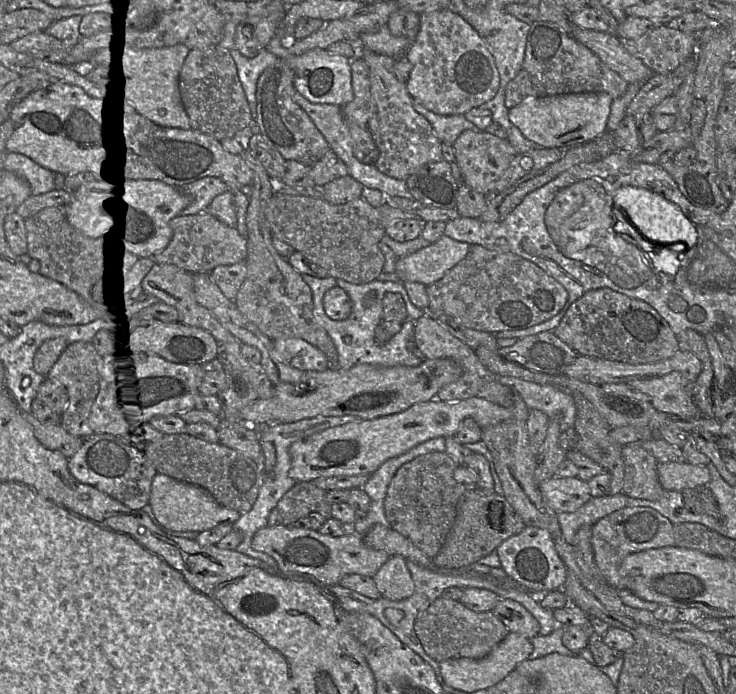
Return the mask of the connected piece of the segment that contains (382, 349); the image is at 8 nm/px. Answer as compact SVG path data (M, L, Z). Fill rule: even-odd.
M307 274L302 275L303 280L309 285L313 294L313 312L317 322L326 330L337 350L337 368L349 369L356 364L368 363L372 365L391 367L396 365L417 366L422 358L416 356L409 350L409 342L414 337L415 320L420 318L424 310L416 307L401 281L382 281L375 279L364 284L353 284L343 279L334 277L316 278ZM334 286L341 287L346 291L352 302L352 310L348 318L344 320L332 320L324 310L324 295ZM388 292L398 293L402 296L409 319L406 320L401 330L388 342L379 345L375 341L375 329L381 323L383 314L382 299Z

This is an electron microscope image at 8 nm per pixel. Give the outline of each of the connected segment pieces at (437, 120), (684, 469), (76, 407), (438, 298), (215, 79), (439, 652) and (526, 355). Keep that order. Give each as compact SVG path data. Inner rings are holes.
M416 100L413 101L413 106L419 114L429 121L435 135L442 143L453 146L455 140L463 131L481 131L463 114L439 115L428 110Z
M658 462L658 479L665 491L682 491L707 485L710 473L706 465L694 465L685 462Z
M90 342L69 343L46 375L47 379L57 380L66 388L68 404L62 413L60 425L73 436L88 438L94 434L89 425L89 417L99 392L101 359Z
M479 244L470 246L467 255L446 274L427 286L430 315L448 315L470 329L492 334L529 328L557 315L568 300L568 292L535 263L510 252L489 250Z
M214 46L191 50L180 72L179 92L191 129L219 141L233 138L254 122L236 63L226 48Z
M442 597L434 600L426 610L418 614L414 631L427 655L438 663L453 658L482 659L509 633L491 611L474 612L460 601Z
M544 331L535 335L530 335L519 339L511 347L499 347L497 353L504 359L516 359L523 367L541 373L550 375L563 375L565 368L572 364L578 354L565 342L563 342L553 331Z

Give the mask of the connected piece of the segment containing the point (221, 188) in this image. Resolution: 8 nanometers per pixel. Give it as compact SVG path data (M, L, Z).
M204 177L177 188L189 199L188 205L180 214L186 216L205 212L205 209L216 196L230 189L225 182L216 177Z

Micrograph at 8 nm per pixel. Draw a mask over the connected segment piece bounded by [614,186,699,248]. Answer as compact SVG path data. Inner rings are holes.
M633 186L621 187L614 193L614 204L623 217L622 223L628 223L630 226L636 224L646 235L664 247L680 244L680 241L685 245L684 248L691 245L698 246L699 232L694 224L683 214L677 204L657 193Z

